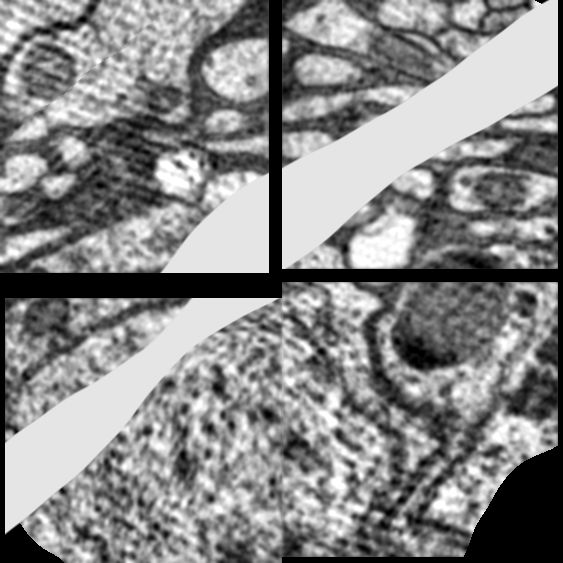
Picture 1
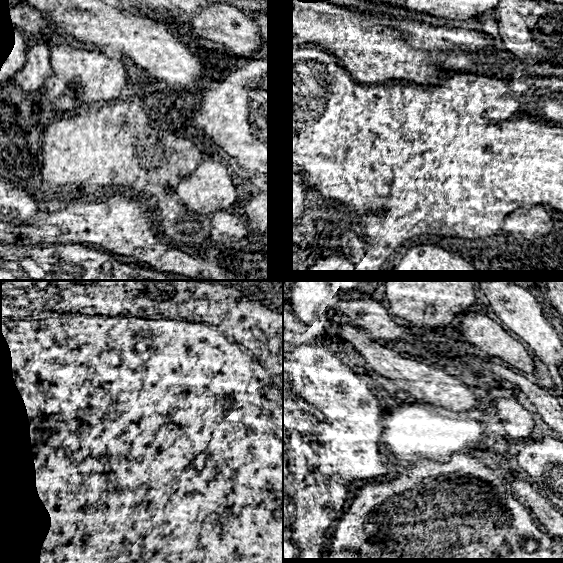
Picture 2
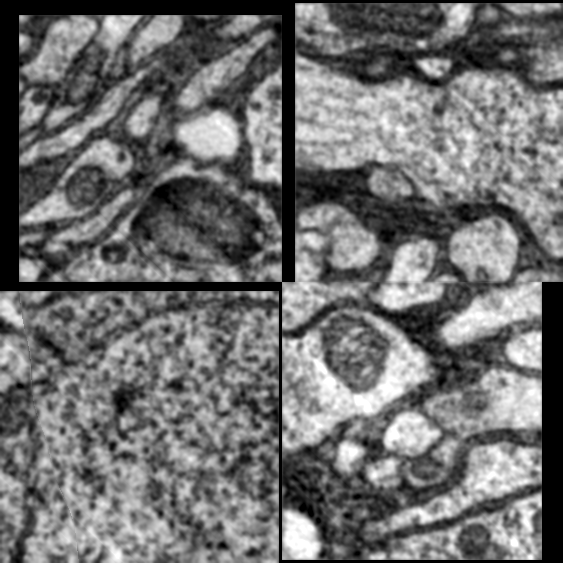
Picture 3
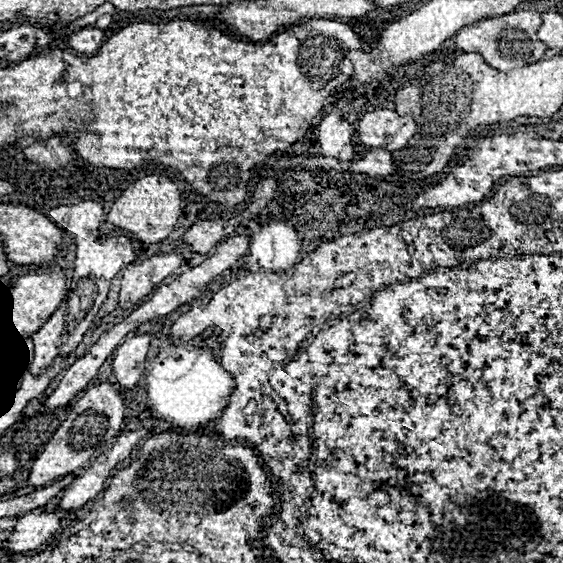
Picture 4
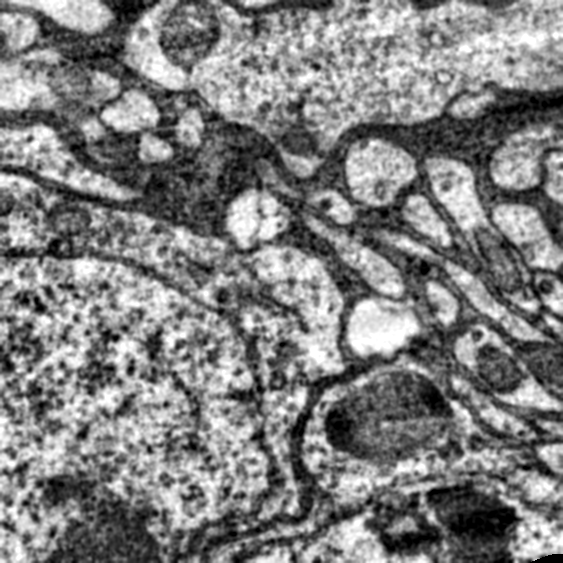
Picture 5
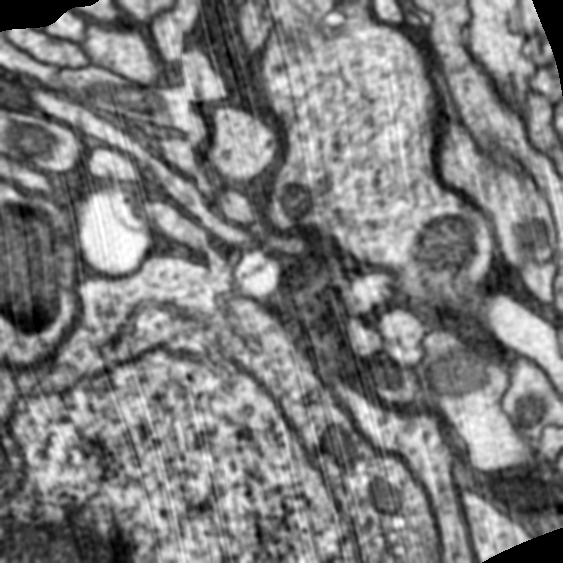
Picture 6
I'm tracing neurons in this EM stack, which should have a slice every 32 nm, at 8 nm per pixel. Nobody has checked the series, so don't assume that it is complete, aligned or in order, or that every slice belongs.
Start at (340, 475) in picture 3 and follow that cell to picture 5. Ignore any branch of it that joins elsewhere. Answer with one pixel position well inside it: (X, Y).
(190, 125)

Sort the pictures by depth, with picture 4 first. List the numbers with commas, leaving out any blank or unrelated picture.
4, 6, 1, 5, 2, 3

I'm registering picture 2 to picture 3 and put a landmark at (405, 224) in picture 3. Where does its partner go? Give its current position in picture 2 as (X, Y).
(519, 261)

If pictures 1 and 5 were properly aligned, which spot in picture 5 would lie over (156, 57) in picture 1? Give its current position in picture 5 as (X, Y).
(325, 99)

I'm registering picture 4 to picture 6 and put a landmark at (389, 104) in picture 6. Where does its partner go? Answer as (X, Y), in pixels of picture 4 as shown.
(174, 67)

